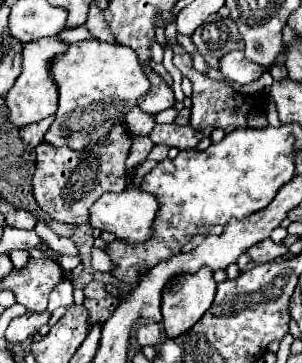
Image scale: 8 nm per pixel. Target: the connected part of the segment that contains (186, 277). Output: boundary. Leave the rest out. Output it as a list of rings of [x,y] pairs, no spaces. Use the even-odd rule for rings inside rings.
[[[201,266],[195,274],[175,274],[171,282],[163,288],[161,298],[161,314],[163,314],[163,330],[167,338],[177,338],[179,334],[187,332],[213,304],[217,290],[217,282],[213,280],[213,272],[207,266]]]

